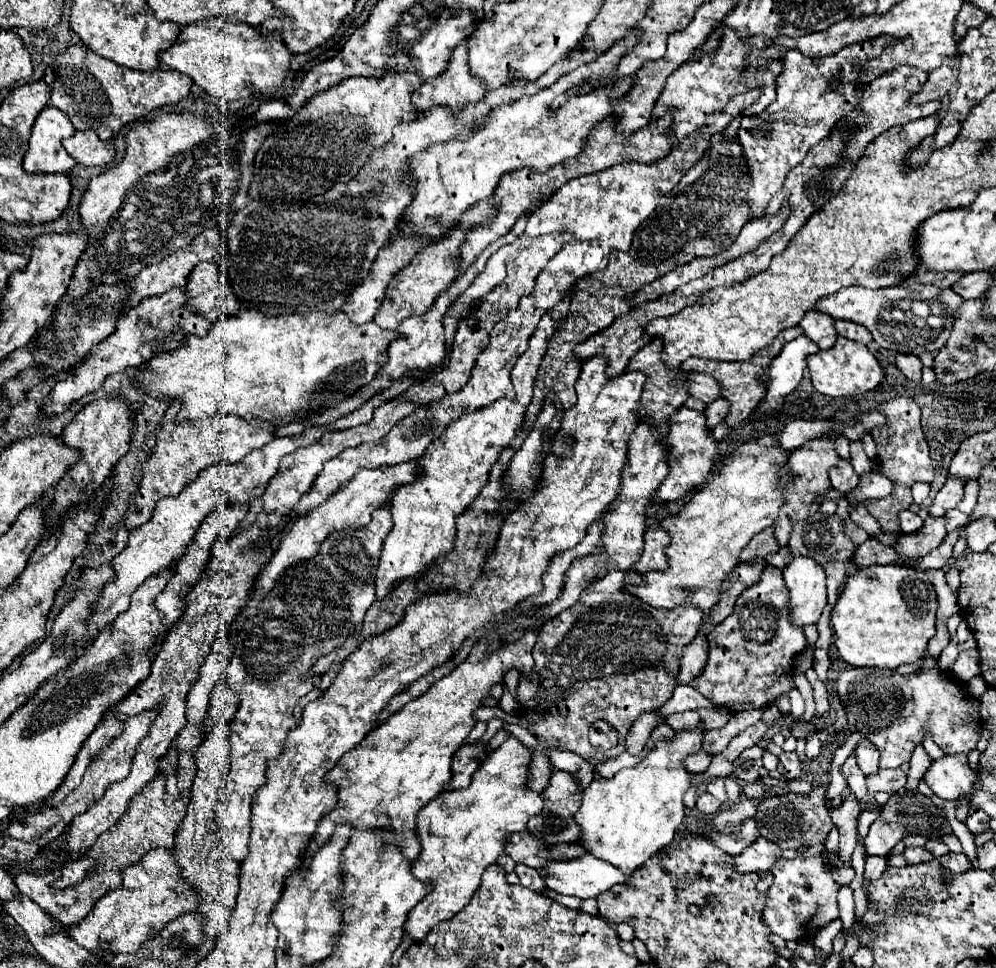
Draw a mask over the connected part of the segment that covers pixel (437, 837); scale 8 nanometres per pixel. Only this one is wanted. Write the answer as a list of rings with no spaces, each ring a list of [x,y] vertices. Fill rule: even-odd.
[[[509,735],[473,773],[471,785],[447,791],[439,801],[431,801],[419,813],[419,833],[423,833],[423,853],[413,865],[413,873],[421,881],[431,881],[433,891],[423,897],[405,923],[405,933],[421,941],[437,923],[459,913],[481,885],[483,871],[501,855],[513,833],[527,829],[527,821],[543,811],[543,795],[529,787],[531,751],[513,735]]]

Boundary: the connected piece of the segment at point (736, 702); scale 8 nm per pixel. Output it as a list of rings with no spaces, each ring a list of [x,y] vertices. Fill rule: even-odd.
[[[773,565],[763,573],[763,581],[743,591],[733,613],[711,629],[709,659],[699,677],[691,683],[699,693],[717,705],[729,707],[733,713],[761,709],[773,703],[781,693],[789,693],[795,685],[787,671],[795,655],[807,647],[803,627],[793,625],[789,617],[789,591],[781,571]]]

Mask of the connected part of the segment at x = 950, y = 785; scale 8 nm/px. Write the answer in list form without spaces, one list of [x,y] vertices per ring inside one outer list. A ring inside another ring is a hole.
[[[945,755],[931,763],[925,781],[937,797],[955,801],[973,789],[977,771],[969,765],[967,755]]]

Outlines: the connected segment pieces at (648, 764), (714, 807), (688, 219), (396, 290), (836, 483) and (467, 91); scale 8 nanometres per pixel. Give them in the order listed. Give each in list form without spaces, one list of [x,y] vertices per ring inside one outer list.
[[[697,725],[695,729],[675,731],[671,739],[657,741],[655,747],[645,753],[639,765],[631,769],[621,769],[611,779],[597,777],[591,781],[591,785],[583,791],[583,805],[575,815],[575,819],[581,825],[581,841],[591,855],[605,859],[619,869],[639,869],[647,861],[647,857],[659,853],[665,845],[669,845],[675,839],[675,831],[685,815],[683,795],[691,785],[691,773],[683,767],[683,763],[689,755],[701,751],[703,733],[703,725]]]
[[[701,793],[699,799],[697,799],[697,809],[701,813],[717,813],[721,809],[721,801],[717,801],[715,797],[711,797],[709,793]]]
[[[717,133],[711,137],[711,145],[679,181],[675,189],[659,199],[655,213],[635,231],[631,249],[627,253],[613,251],[603,271],[595,271],[577,281],[571,297],[571,309],[563,317],[559,333],[551,339],[547,353],[535,379],[533,401],[543,403],[543,395],[551,393],[555,401],[575,401],[575,375],[565,375],[565,367],[573,359],[573,349],[597,331],[611,325],[611,319],[625,315],[633,309],[629,297],[643,285],[675,271],[677,267],[693,261],[695,257],[711,257],[723,253],[739,235],[741,227],[751,219],[751,207],[745,201],[749,189],[749,167],[741,153],[737,137]]]
[[[487,197],[487,199],[471,205],[471,209],[467,209],[467,213],[463,213],[459,225],[455,225],[447,237],[439,239],[433,245],[427,245],[427,249],[423,249],[423,253],[419,253],[419,257],[415,257],[415,261],[411,261],[411,265],[407,265],[407,269],[403,269],[403,273],[399,273],[399,277],[391,279],[391,285],[387,287],[387,297],[383,299],[383,305],[373,321],[383,329],[395,331],[399,327],[399,321],[403,321],[405,317],[423,315],[431,307],[431,301],[435,301],[435,297],[443,289],[447,289],[447,285],[455,277],[459,277],[459,273],[461,273],[461,245],[465,241],[465,235],[471,229],[491,221],[497,211],[499,209],[495,207],[493,197]]]
[[[839,461],[839,469],[831,471],[831,483],[837,491],[841,491],[843,495],[847,495],[857,483],[859,483],[859,475],[853,471],[851,463],[847,461]]]
[[[469,39],[461,41],[461,43],[455,47],[453,55],[451,55],[449,67],[447,67],[439,77],[435,77],[435,79],[431,79],[431,81],[425,81],[425,83],[419,87],[419,95],[421,95],[421,97],[413,97],[413,99],[411,99],[411,101],[415,103],[415,107],[417,107],[421,113],[425,113],[427,109],[431,109],[433,105],[447,105],[447,107],[459,109],[459,107],[463,107],[467,101],[479,101],[479,99],[487,93],[487,83],[485,83],[483,79],[477,79],[477,77],[471,73],[469,65],[467,65],[467,43],[469,43]]]

